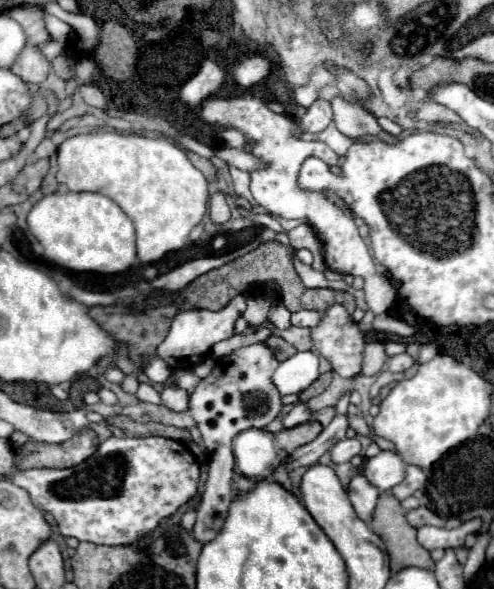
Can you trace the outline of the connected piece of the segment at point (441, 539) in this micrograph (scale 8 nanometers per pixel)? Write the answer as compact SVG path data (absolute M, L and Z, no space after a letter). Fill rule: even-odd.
M463 524L455 530L445 530L445 528L437 528L437 526L421 526L421 528L417 528L417 540L427 550L457 548L457 546L463 546L465 536L469 532L473 532L471 524Z

